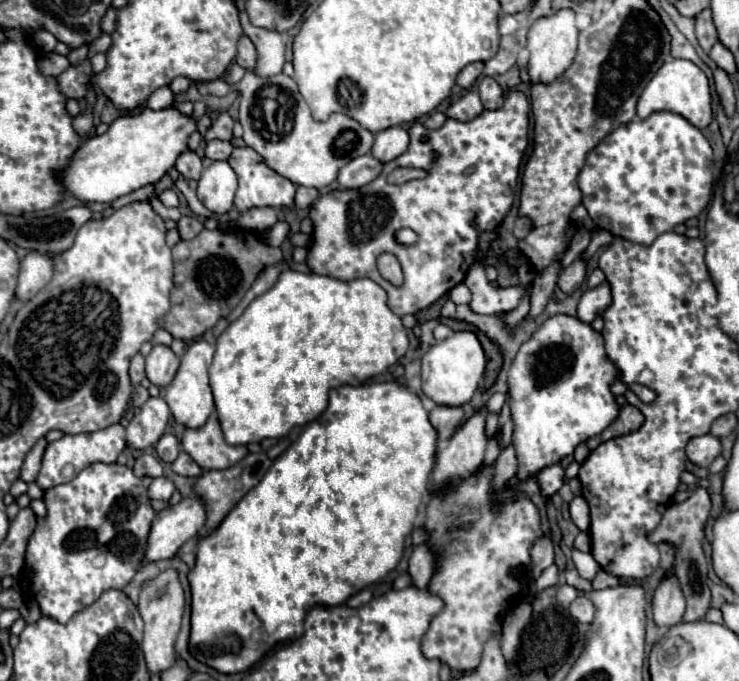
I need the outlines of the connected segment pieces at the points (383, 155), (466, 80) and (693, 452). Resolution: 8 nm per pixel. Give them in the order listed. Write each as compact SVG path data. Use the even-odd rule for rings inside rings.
M390 127L386 131L376 133L376 141L372 147L372 157L382 163L394 161L408 149L408 131L404 127Z
M476 61L476 63L470 63L470 65L466 65L460 73L458 73L458 85L460 87L472 87L476 81L478 81L478 77L482 75L482 71L484 71L484 63L482 61Z
M714 435L694 437L686 447L688 459L698 467L708 467L720 455L720 451L722 451L722 445Z

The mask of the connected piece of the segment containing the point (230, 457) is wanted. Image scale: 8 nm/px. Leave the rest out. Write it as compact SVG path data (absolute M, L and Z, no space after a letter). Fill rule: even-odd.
M212 415L206 425L198 429L186 429L182 447L204 471L228 469L248 455L246 445L228 445L224 441L216 415Z

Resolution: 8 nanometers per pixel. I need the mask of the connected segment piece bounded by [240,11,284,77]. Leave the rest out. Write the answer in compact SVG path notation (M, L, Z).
M240 11L240 25L244 33L256 45L256 69L258 77L272 77L282 71L284 65L284 41L278 31L266 31L262 27L254 27L248 21L248 15Z

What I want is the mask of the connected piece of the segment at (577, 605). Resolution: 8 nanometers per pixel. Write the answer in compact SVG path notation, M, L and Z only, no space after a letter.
M576 597L570 603L568 611L580 623L592 623L592 619L594 619L594 603L590 603L590 599L586 599L586 597Z

